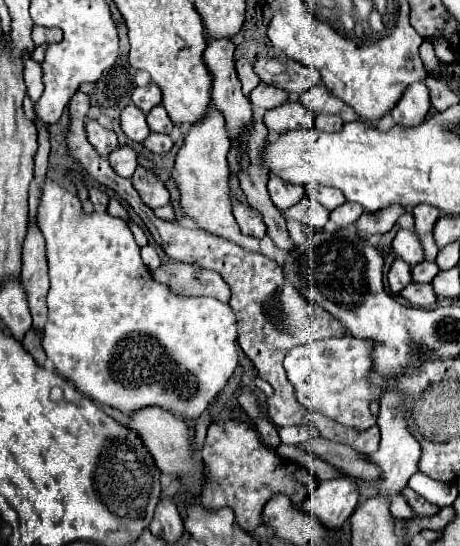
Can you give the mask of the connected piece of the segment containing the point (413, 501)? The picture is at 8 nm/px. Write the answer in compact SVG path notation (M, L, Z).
M407 486L407 488L403 488L403 490L401 490L401 494L403 494L403 496L405 496L405 500L409 502L409 506L417 512L417 516L433 516L433 514L437 514L437 512L439 512L439 506L429 504L425 498L421 498L419 494L415 494L409 486Z

